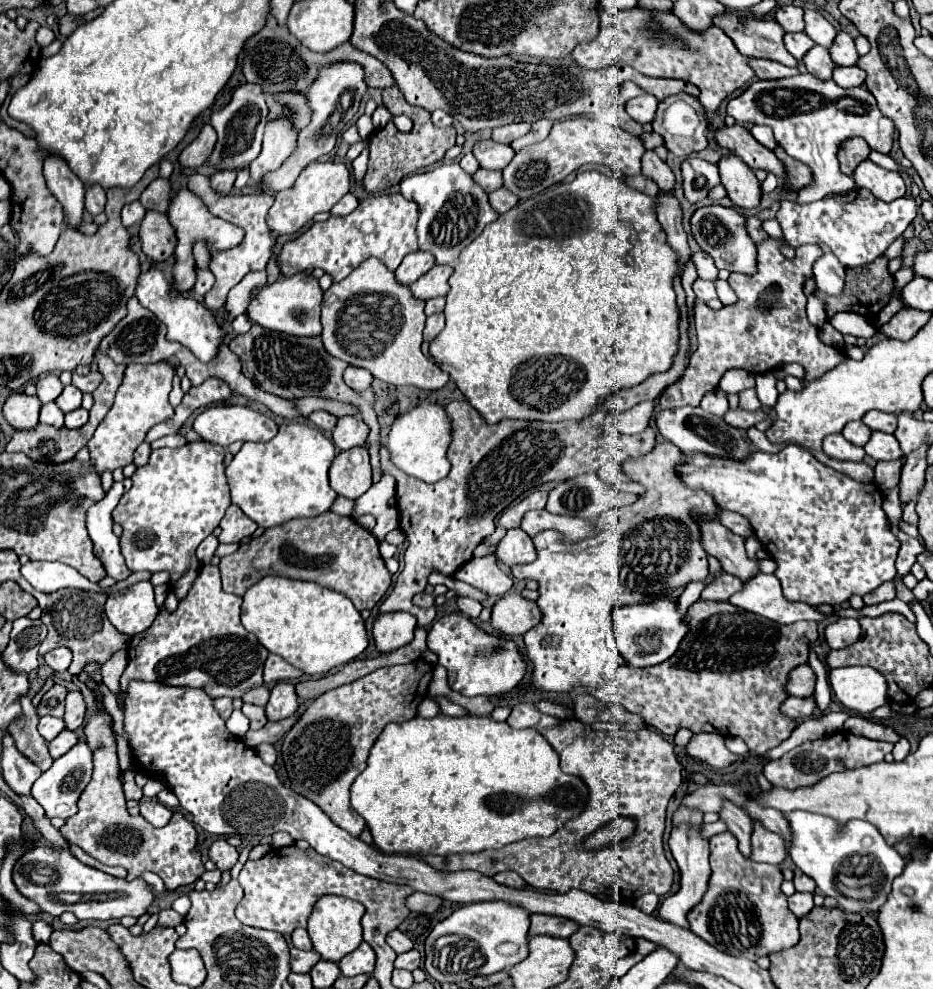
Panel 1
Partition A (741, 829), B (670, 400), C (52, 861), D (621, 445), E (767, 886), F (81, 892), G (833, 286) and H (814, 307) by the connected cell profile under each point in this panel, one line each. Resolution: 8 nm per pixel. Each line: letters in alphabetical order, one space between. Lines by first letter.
A
B
C F
D
E
G
H

